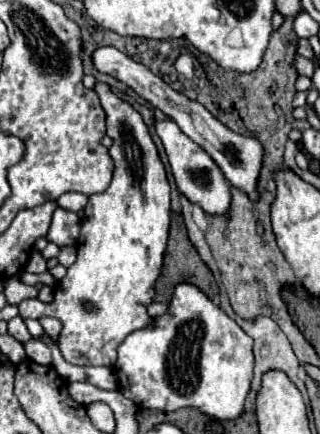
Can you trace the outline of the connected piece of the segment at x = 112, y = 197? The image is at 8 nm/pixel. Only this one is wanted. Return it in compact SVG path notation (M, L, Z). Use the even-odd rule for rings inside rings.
M97 83L95 91L101 99L101 107L107 113L107 135L113 139L113 147L109 149L115 163L113 181L103 193L89 197L89 203L85 207L85 219L81 225L81 237L77 243L77 261L67 269L67 275L59 281L53 303L47 305L39 299L25 299L19 303L19 315L23 319L39 319L43 315L59 319L63 329L59 333L57 347L67 363L113 367L117 361L117 347L125 341L125 337L137 329L153 325L153 317L147 313L147 307L153 303L155 281L161 275L163 267L171 207L167 173L141 115L127 101L121 101L117 95L113 95L109 85ZM85 303L89 303L93 311L85 309Z

